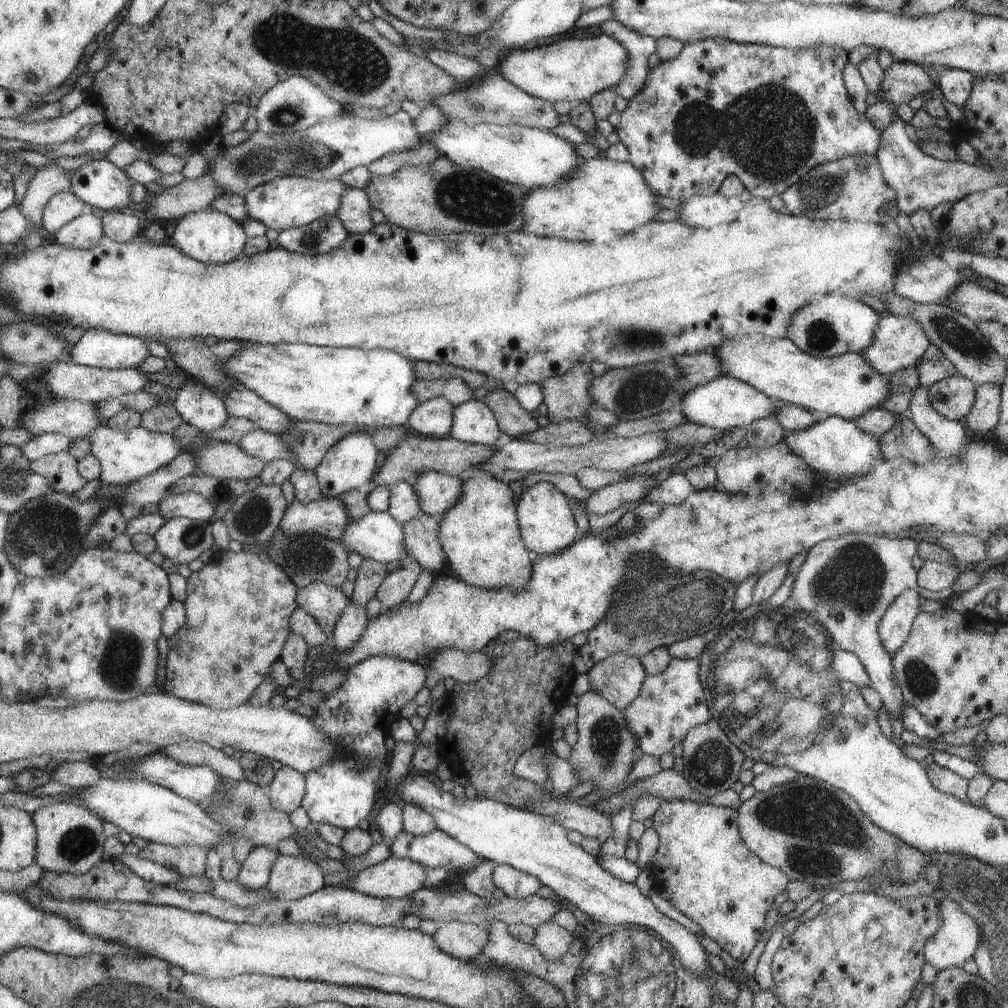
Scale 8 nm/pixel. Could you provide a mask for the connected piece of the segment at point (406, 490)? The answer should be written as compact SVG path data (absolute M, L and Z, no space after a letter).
M402 481L390 485L388 488L390 492L390 504L388 504L387 512L394 520L405 524L412 518L419 516L422 513L420 508L420 498L416 494L416 490L412 488L411 481Z

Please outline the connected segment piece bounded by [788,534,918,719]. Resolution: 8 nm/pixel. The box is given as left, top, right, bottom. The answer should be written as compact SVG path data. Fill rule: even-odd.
M846 534L840 538L823 540L808 551L806 560L797 570L788 604L799 611L810 612L818 624L826 627L835 647L852 652L860 658L866 668L871 687L882 697L883 706L896 718L902 718L907 702L893 671L893 655L885 648L881 640L880 622L885 612L892 606L894 599L906 588L917 588L917 571L912 565L914 555L918 552L913 538L886 538L870 534Z

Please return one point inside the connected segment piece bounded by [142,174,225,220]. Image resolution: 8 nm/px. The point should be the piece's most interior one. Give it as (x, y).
(190, 195)

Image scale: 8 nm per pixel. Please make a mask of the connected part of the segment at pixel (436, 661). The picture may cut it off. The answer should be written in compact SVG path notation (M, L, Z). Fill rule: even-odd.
M444 648L434 655L425 668L428 675L425 687L430 691L446 678L469 683L480 680L493 669L494 661L486 652L464 652L456 648Z

